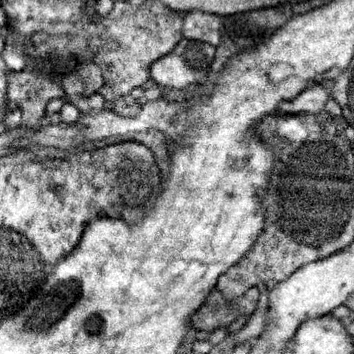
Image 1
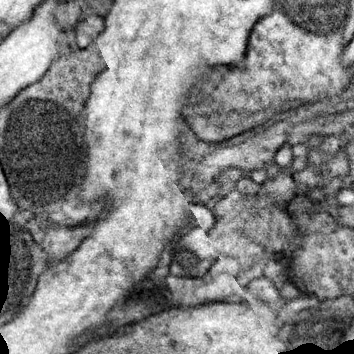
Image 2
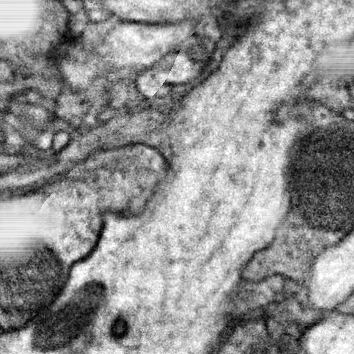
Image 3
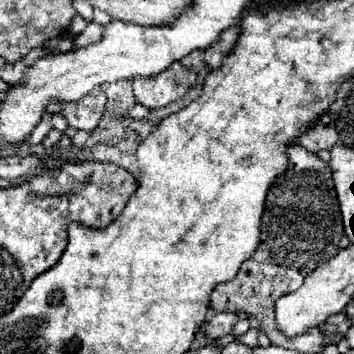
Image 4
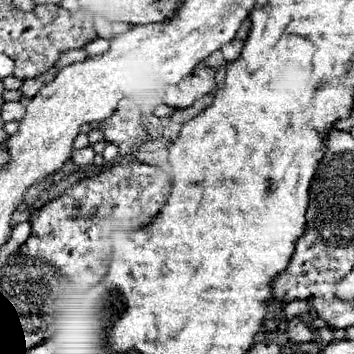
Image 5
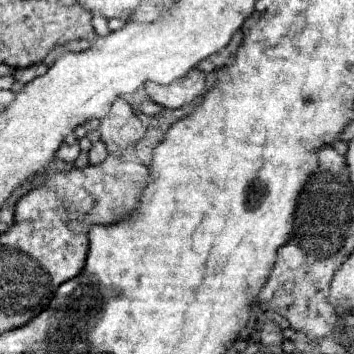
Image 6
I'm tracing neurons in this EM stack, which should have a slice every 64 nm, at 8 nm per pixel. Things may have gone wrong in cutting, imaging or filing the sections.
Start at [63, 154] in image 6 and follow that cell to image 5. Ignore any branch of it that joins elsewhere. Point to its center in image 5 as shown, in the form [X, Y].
[83, 158]

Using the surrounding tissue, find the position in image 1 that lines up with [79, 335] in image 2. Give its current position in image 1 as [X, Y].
[316, 6]

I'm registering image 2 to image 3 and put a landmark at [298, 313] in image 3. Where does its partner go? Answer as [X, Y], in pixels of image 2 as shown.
[56, 12]

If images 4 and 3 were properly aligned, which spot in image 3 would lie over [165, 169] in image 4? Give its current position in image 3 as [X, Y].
[191, 144]

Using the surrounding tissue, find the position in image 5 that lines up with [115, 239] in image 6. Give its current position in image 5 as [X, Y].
[136, 242]

